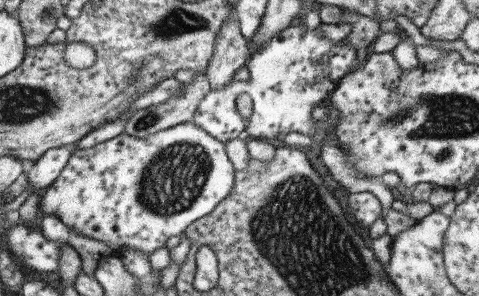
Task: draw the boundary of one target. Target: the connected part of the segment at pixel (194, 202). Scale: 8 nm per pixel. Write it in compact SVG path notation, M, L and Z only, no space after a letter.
M192 121L184 122L182 124L176 124L176 126L168 127L166 130L161 130L150 136L146 136L146 138L136 138L136 136L122 133L92 148L77 148L73 150L72 156L70 156L70 160L68 160L68 164L66 164L64 170L60 172L60 176L54 180L54 183L50 187L42 191L39 206L46 215L54 214L56 217L59 217L60 221L62 221L70 231L76 232L82 237L100 240L112 247L115 250L113 256L121 257L123 253L129 249L138 249L138 251L143 251L150 256L152 252L165 247L166 241L170 237L184 235L184 232L195 221L203 217L208 217L216 209L216 206L231 194L235 186L234 172L235 168L234 165L232 165L232 161L228 158L225 143L220 142L220 140L214 138L214 136L210 136L206 130L196 125L196 123Z

